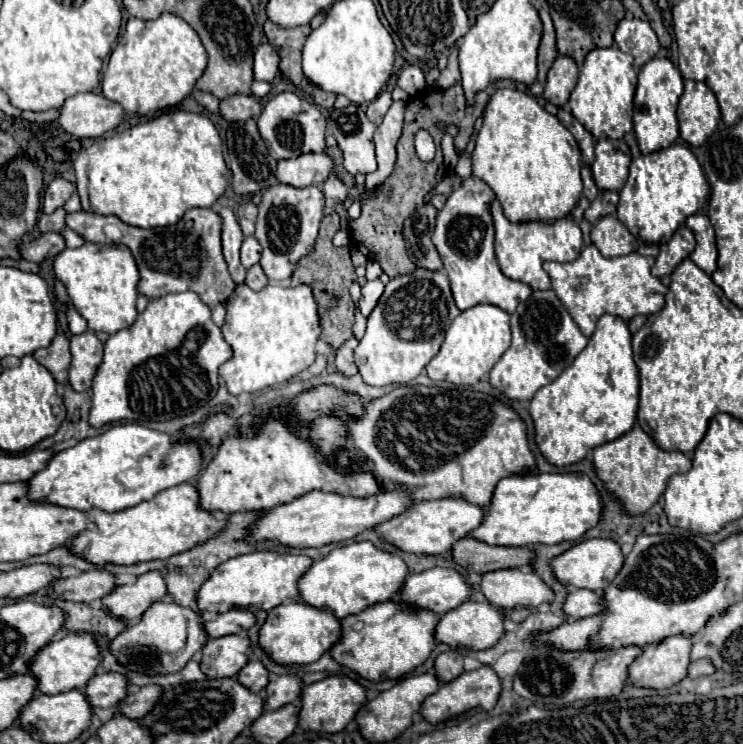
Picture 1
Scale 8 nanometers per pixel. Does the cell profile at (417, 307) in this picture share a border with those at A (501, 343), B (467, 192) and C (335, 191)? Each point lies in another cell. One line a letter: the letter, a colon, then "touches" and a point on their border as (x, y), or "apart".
A: touches (443, 341)
B: touches (451, 290)
C: apart

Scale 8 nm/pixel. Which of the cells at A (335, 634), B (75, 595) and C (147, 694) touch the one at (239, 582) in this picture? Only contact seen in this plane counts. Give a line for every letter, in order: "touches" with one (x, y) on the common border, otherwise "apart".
A: touches (283, 603)
B: apart
C: apart

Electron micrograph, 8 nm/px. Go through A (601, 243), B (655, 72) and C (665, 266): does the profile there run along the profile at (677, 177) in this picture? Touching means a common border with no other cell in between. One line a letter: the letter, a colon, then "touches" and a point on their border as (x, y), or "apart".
A: touches (628, 228)
B: touches (658, 149)
C: touches (672, 234)

